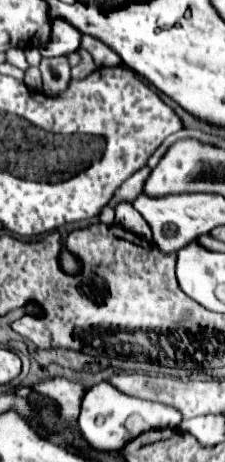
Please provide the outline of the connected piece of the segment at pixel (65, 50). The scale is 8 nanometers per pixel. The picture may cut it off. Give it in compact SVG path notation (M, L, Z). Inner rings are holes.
M57 17L52 23L52 31L48 44L40 46L40 54L44 58L50 56L64 56L78 50L82 34L64 18Z

